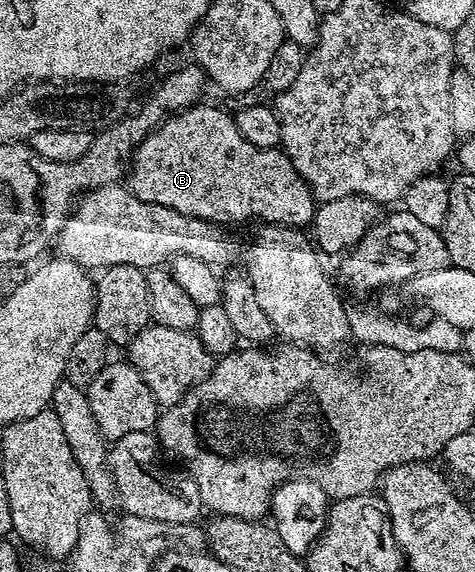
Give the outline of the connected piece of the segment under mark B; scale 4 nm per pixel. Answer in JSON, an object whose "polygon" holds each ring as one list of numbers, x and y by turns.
{"polygon":[[205,104,191,105,166,117,137,144,127,169,129,190,143,199,143,203,171,207,183,215,204,221,226,223,258,217,258,222,271,225,308,226,314,216,315,198,307,182,295,171,289,156,280,148,264,149,255,147,255,143,247,143,247,139,239,135,237,122,230,114,228,117,223,110]]}

